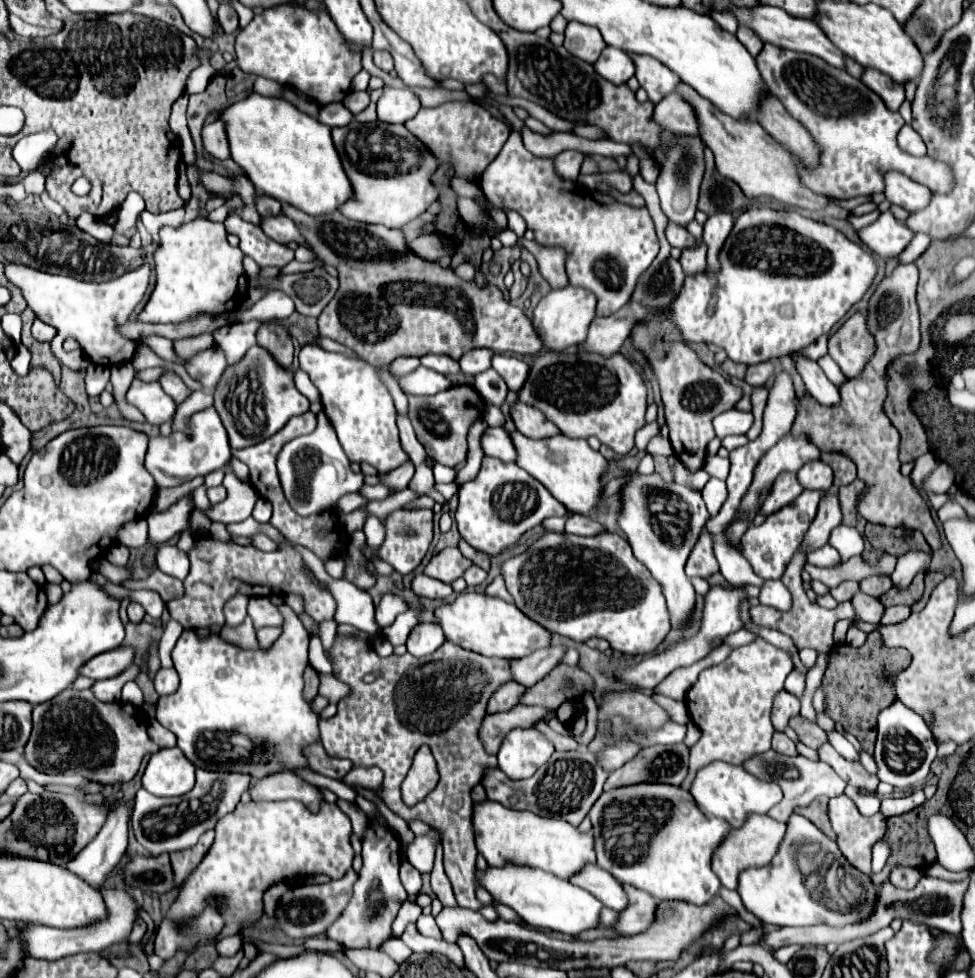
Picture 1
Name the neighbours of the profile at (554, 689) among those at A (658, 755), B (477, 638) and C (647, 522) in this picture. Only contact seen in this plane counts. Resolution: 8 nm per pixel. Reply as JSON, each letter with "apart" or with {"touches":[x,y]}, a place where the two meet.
{"A":"apart","B":"apart","C":"apart"}

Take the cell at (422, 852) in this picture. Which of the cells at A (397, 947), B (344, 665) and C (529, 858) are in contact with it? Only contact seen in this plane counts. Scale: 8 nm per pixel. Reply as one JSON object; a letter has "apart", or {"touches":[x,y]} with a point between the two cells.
{"A":"apart","B":{"touches":[438,833]},"C":"apart"}

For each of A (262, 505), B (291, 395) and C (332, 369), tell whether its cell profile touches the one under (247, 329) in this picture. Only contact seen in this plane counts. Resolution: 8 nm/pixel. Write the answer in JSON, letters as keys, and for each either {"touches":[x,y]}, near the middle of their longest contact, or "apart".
{"A":"apart","B":{"touches":[244,355]},"C":"apart"}

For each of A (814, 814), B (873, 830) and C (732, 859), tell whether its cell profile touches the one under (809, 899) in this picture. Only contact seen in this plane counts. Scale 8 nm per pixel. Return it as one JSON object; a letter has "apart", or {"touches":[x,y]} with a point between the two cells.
{"A":{"touches":[814,825]},"B":{"touches":[848,860]},"C":{"touches":[767,863]}}

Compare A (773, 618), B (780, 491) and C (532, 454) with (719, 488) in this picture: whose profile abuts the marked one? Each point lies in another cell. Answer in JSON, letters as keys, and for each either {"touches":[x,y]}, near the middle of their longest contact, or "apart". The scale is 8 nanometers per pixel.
{"A":"apart","B":"apart","C":"apart"}

